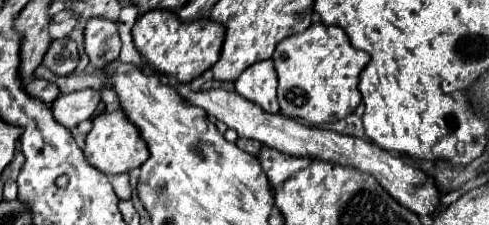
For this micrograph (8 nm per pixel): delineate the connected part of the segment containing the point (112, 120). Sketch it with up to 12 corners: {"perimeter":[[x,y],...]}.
{"perimeter":[[121,109],[99,113],[85,139],[87,161],[105,175],[149,159]]}

